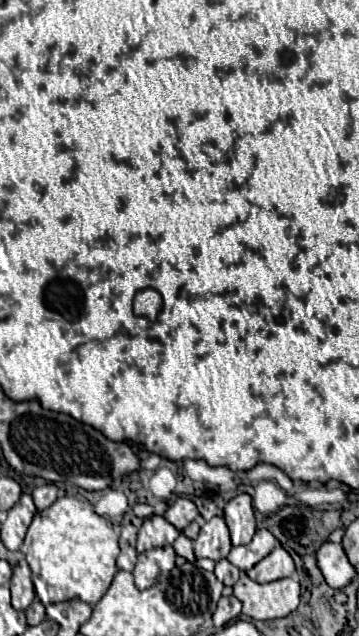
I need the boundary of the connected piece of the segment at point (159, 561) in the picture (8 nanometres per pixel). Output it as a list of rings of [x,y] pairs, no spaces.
[[[171,546],[153,548],[149,552],[139,554],[135,570],[133,570],[135,586],[139,590],[151,588],[159,580],[159,576],[169,572],[173,566],[175,566],[175,550]]]

